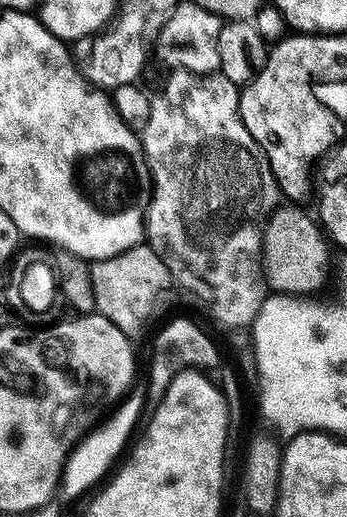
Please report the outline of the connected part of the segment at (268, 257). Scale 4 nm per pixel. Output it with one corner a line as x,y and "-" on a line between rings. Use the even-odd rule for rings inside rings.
282,205
271,214
263,234
263,270
267,286
276,293
308,295
321,287
326,277
327,238
323,230
301,210
298,205

